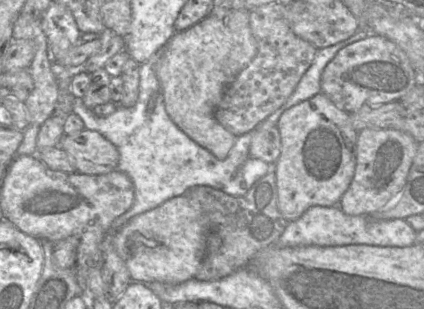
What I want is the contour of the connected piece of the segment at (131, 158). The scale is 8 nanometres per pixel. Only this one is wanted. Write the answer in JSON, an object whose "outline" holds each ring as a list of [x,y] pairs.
{"outline":[[[163,49],[145,63],[140,64],[139,94],[134,106],[124,107],[118,105],[117,109],[109,116],[99,117],[92,110],[85,107],[81,98],[72,98],[72,114],[82,119],[85,129],[102,134],[115,145],[119,152],[118,169],[129,176],[134,187],[134,202],[128,211],[113,221],[112,232],[117,232],[132,218],[161,205],[165,201],[187,194],[195,186],[207,185],[234,197],[243,196],[256,181],[269,172],[270,167],[273,167],[273,164],[249,156],[251,133],[237,136],[228,155],[224,159],[218,159],[193,141],[171,120],[165,110],[161,86],[156,75],[156,64],[162,51]]]}

